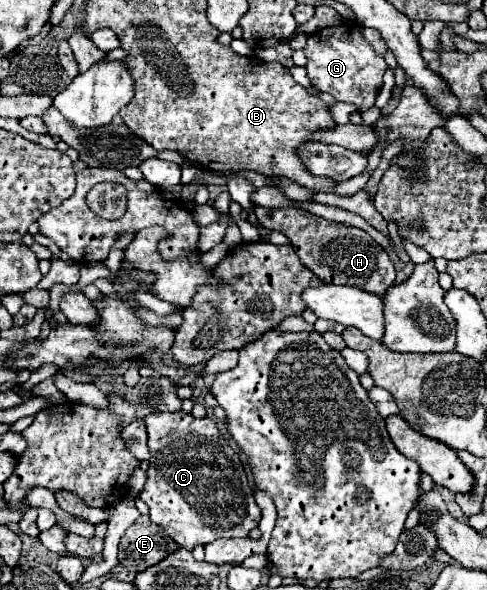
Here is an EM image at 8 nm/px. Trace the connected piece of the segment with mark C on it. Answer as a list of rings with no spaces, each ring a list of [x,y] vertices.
[[[174,411],[174,413],[152,413],[144,419],[148,429],[148,447],[150,447],[150,467],[148,481],[140,493],[140,499],[150,507],[150,519],[164,527],[166,533],[186,551],[192,551],[196,545],[208,545],[216,539],[246,537],[260,521],[260,507],[254,501],[254,493],[248,485],[244,465],[238,453],[230,447],[228,439],[216,427],[212,417],[198,419],[192,413]]]

